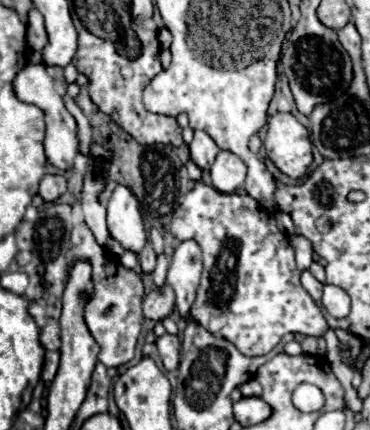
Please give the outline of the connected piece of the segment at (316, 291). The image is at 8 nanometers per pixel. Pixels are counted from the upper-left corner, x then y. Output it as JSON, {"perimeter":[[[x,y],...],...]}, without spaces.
{"perimeter":[[[302,271],[300,281],[302,281],[302,287],[312,295],[312,299],[316,299],[316,303],[322,307],[322,303],[320,303],[320,297],[322,297],[322,283],[316,281],[310,271]]]}

